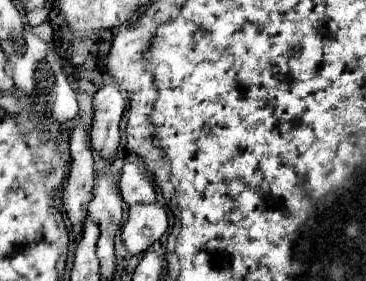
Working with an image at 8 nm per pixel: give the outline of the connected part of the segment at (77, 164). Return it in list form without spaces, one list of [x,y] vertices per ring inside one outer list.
[[[75,124],[71,128],[71,170],[67,184],[63,186],[63,204],[65,212],[73,224],[73,232],[79,234],[79,220],[87,216],[87,204],[91,200],[91,180],[95,176],[93,152],[87,138],[87,128],[83,124]]]

